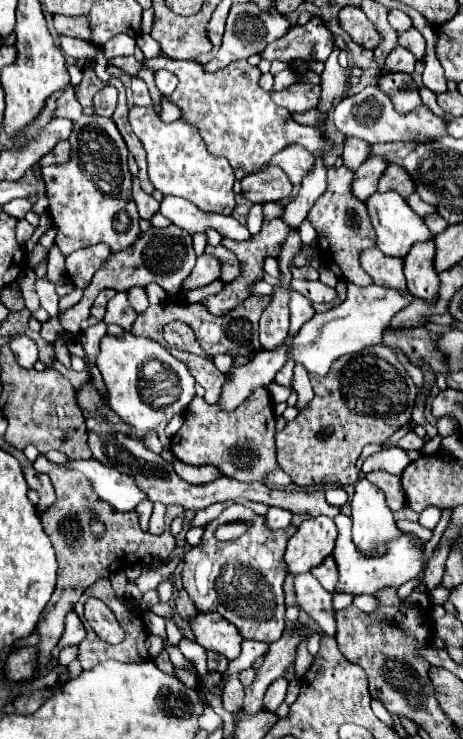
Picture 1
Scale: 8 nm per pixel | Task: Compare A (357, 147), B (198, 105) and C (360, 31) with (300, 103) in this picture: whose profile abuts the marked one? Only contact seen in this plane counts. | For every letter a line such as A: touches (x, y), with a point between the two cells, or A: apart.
A: apart
B: touches (278, 105)
C: apart

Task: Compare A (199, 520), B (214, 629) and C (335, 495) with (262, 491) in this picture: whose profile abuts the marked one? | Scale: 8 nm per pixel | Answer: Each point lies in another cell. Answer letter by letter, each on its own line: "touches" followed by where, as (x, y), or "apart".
A: touches (213, 504)
B: apart
C: touches (328, 502)

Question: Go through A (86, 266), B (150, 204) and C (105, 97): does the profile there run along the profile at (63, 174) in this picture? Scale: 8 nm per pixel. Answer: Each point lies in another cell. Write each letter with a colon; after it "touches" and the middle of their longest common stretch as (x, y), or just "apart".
A: touches (90, 246)
B: touches (134, 200)
C: touches (102, 115)

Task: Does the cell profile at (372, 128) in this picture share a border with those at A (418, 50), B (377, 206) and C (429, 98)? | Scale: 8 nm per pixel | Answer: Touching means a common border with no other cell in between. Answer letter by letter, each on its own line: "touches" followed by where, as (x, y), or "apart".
A: apart
B: apart
C: touches (432, 111)

